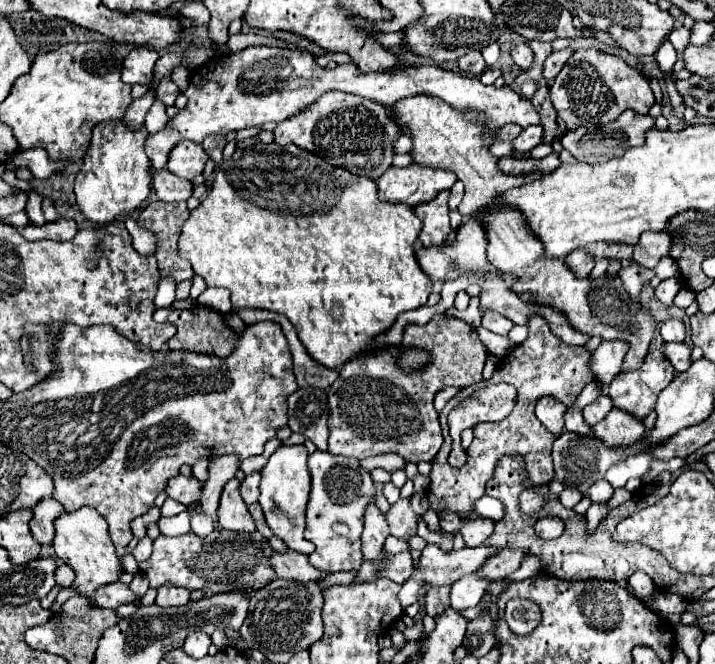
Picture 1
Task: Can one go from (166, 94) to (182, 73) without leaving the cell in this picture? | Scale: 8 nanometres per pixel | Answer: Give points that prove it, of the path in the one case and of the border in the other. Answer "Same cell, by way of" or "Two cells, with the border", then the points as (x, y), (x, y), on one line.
Two cells, with the border (171, 77), (172, 82), (175, 82), (179, 86), (180, 92)

